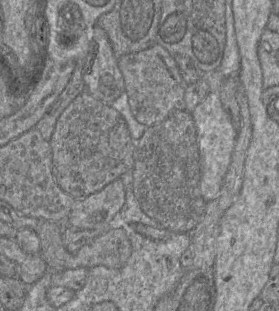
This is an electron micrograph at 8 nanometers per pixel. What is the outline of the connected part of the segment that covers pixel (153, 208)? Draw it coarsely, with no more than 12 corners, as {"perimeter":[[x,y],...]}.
{"perimeter":[[186,110],[135,142],[141,209],[190,233],[206,201]]}

